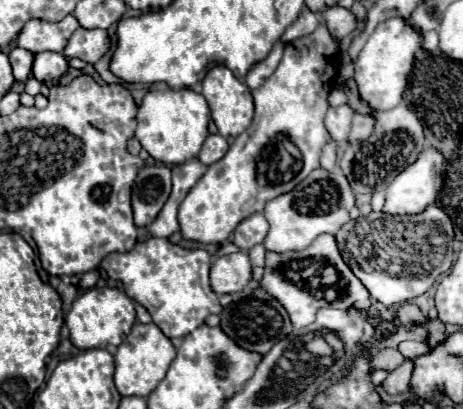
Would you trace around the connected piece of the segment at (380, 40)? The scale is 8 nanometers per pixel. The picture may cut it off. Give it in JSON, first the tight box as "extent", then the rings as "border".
{"extent":[354,18,422,110],"border":[[[390,18],[386,22],[380,22],[356,60],[354,80],[358,84],[360,98],[368,102],[374,110],[390,110],[398,106],[402,100],[402,92],[406,88],[408,74],[414,64],[414,52],[420,46],[422,38],[406,18]]]}

